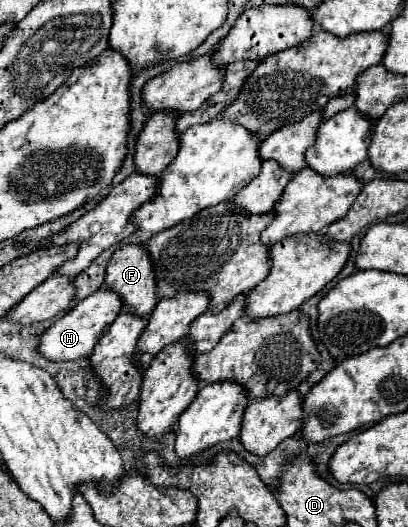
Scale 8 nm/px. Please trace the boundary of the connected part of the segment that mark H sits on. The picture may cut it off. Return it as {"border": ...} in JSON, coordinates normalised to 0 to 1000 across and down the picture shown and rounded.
{"border":[[[250,546],[201,573],[191,573],[176,588],[167,588],[152,603],[142,603],[98,641],[93,668],[123,683],[123,687],[167,687],[167,683],[196,683],[216,679],[225,672],[225,657],[255,638],[265,619],[284,607],[284,600],[299,588],[299,569],[289,558],[270,558],[270,550]]]}

